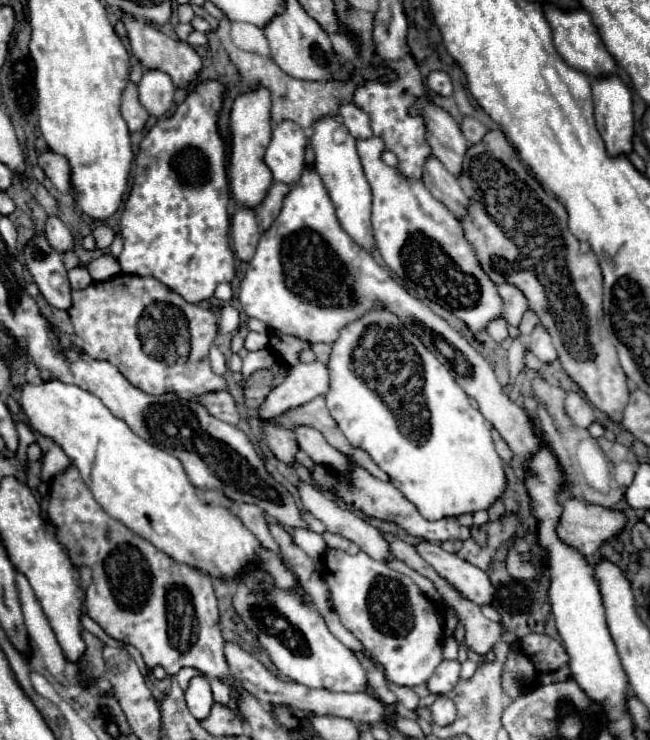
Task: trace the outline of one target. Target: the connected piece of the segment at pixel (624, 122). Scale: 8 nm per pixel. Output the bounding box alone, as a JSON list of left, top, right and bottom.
[593,76,633,156]

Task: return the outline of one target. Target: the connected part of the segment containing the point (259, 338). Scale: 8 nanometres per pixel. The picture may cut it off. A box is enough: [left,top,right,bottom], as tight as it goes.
[244,331,269,351]

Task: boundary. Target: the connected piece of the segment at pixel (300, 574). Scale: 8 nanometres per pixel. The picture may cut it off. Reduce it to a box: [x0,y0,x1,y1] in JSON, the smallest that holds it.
[269,522,315,584]

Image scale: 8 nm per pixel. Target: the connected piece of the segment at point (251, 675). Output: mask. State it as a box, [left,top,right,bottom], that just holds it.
[225,642,385,724]

